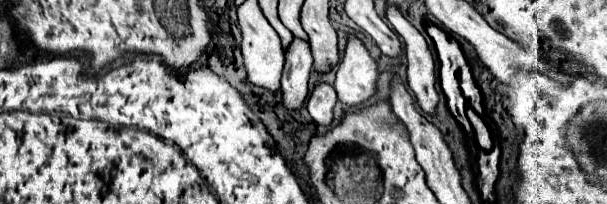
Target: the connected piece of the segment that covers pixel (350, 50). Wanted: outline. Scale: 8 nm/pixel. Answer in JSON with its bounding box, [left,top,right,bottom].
[335,36,379,108]

